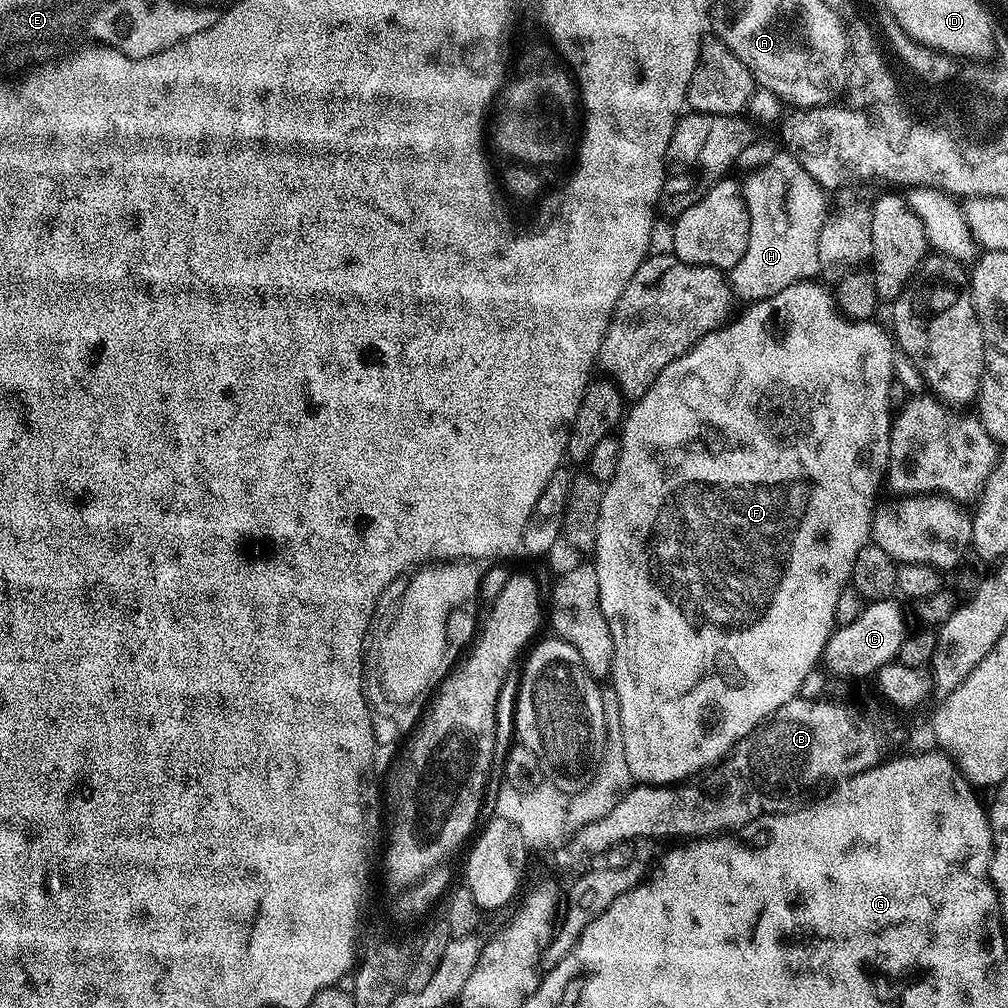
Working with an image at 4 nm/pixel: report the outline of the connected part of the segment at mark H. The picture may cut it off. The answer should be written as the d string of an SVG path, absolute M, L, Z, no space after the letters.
M777 154L761 168L749 171L747 176L748 181L745 179L742 187L746 210L750 214L750 238L746 242L746 254L742 254L734 267L727 269L726 275L733 297L741 296L744 302L755 302L778 294L778 290L786 290L786 286L819 277L816 275L822 272L822 265L818 258L818 238L826 219L826 192L818 182L814 182L814 178L810 178L810 174L806 174L806 170L802 170L802 166L791 154Z

